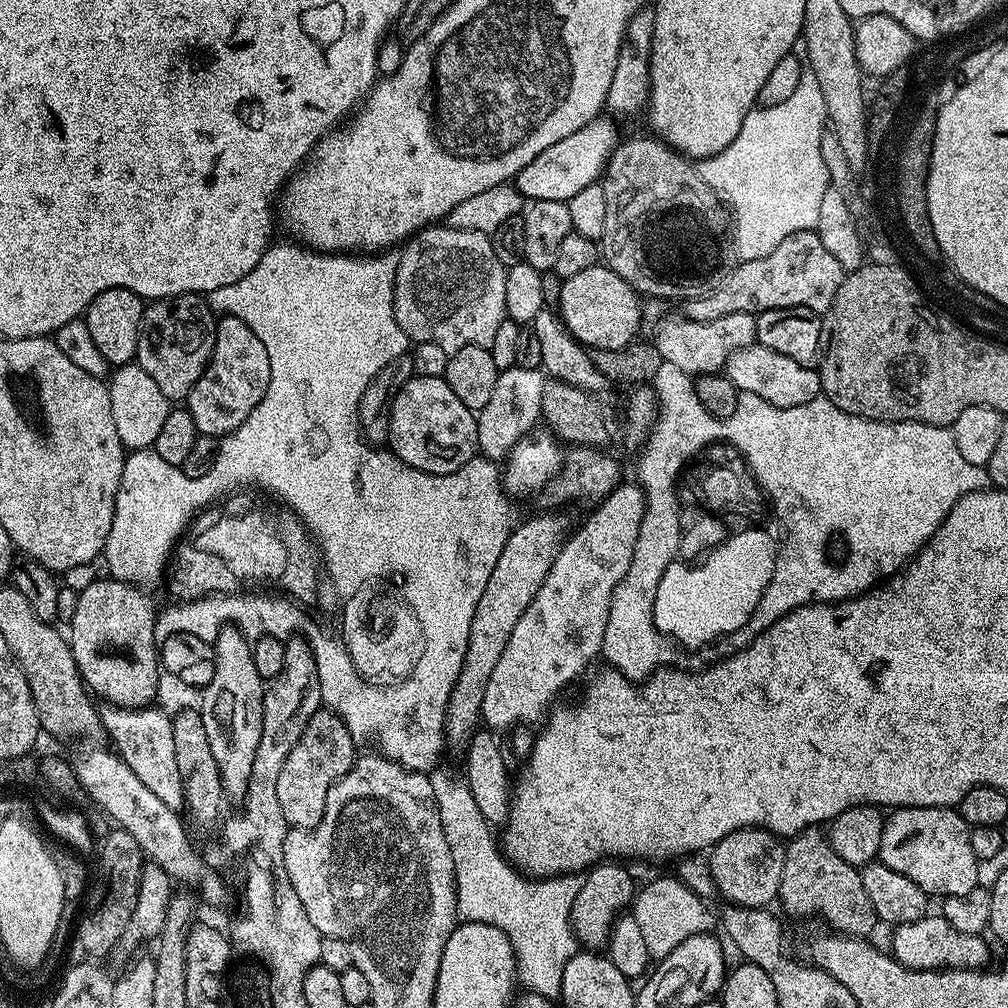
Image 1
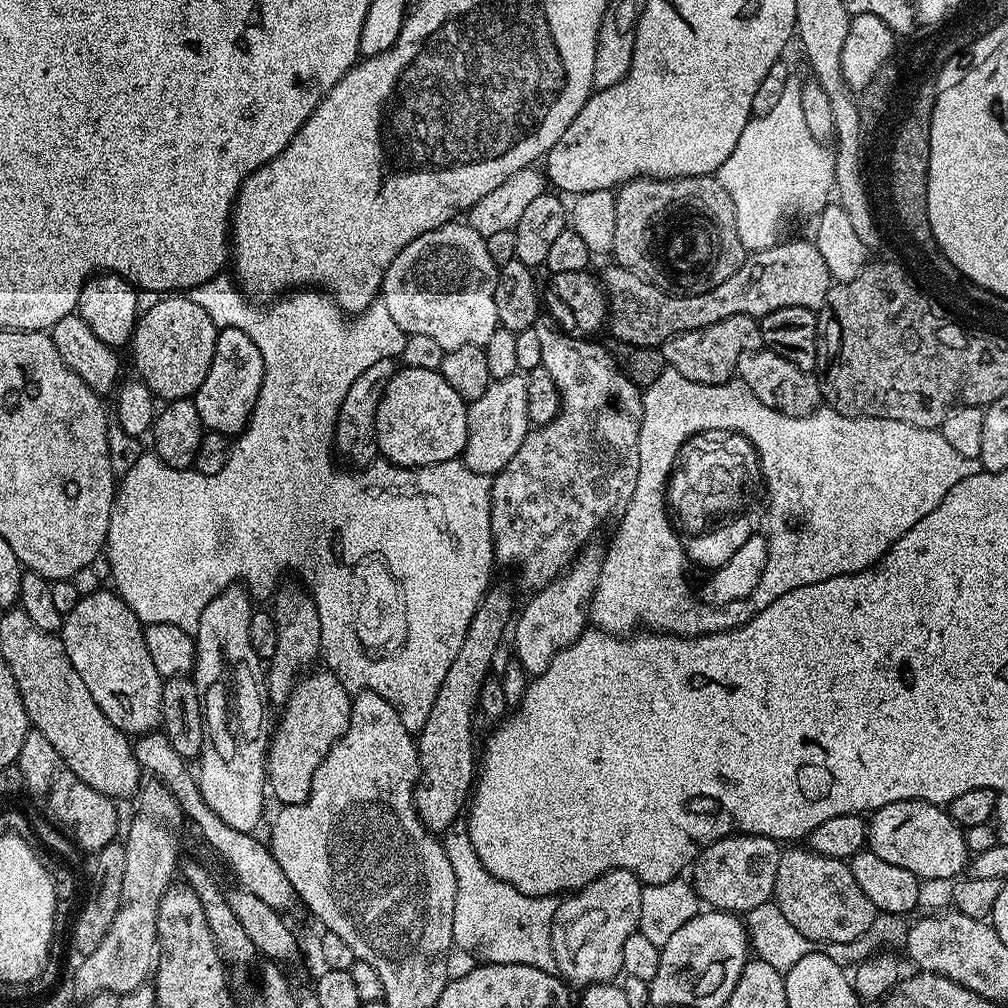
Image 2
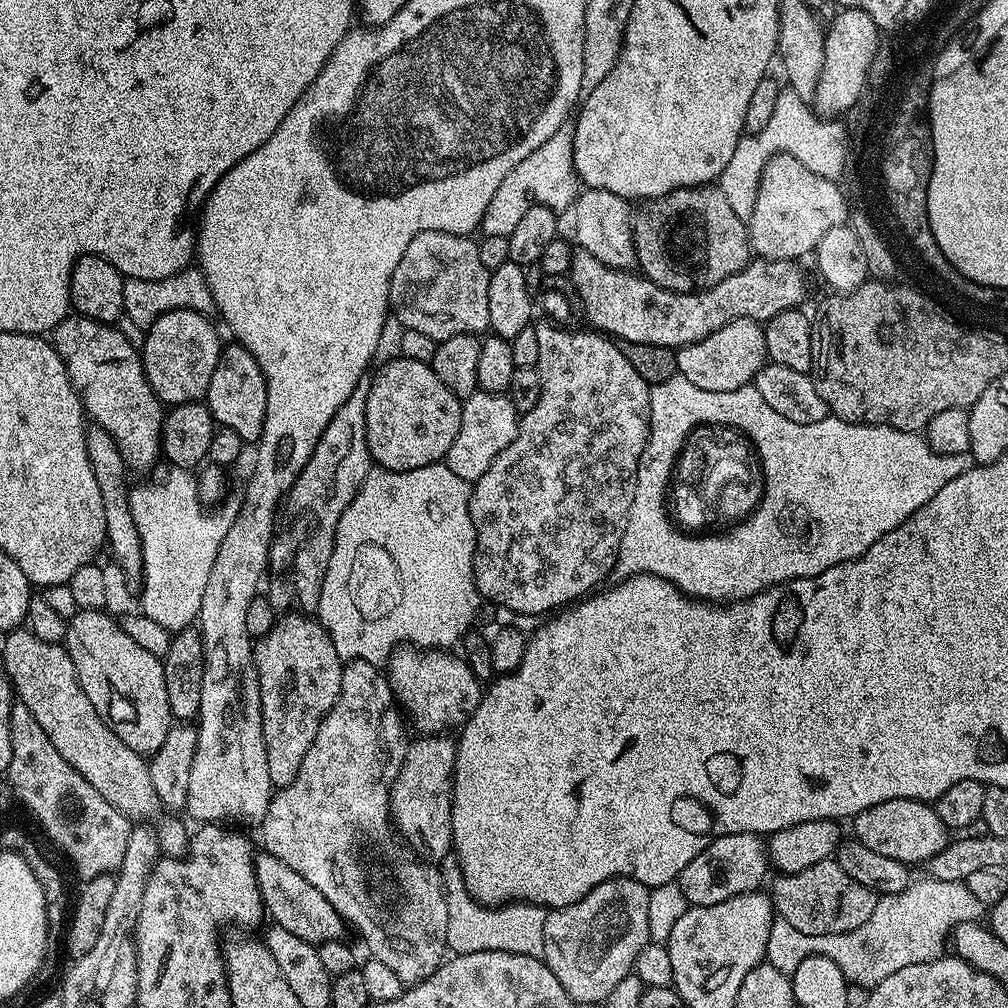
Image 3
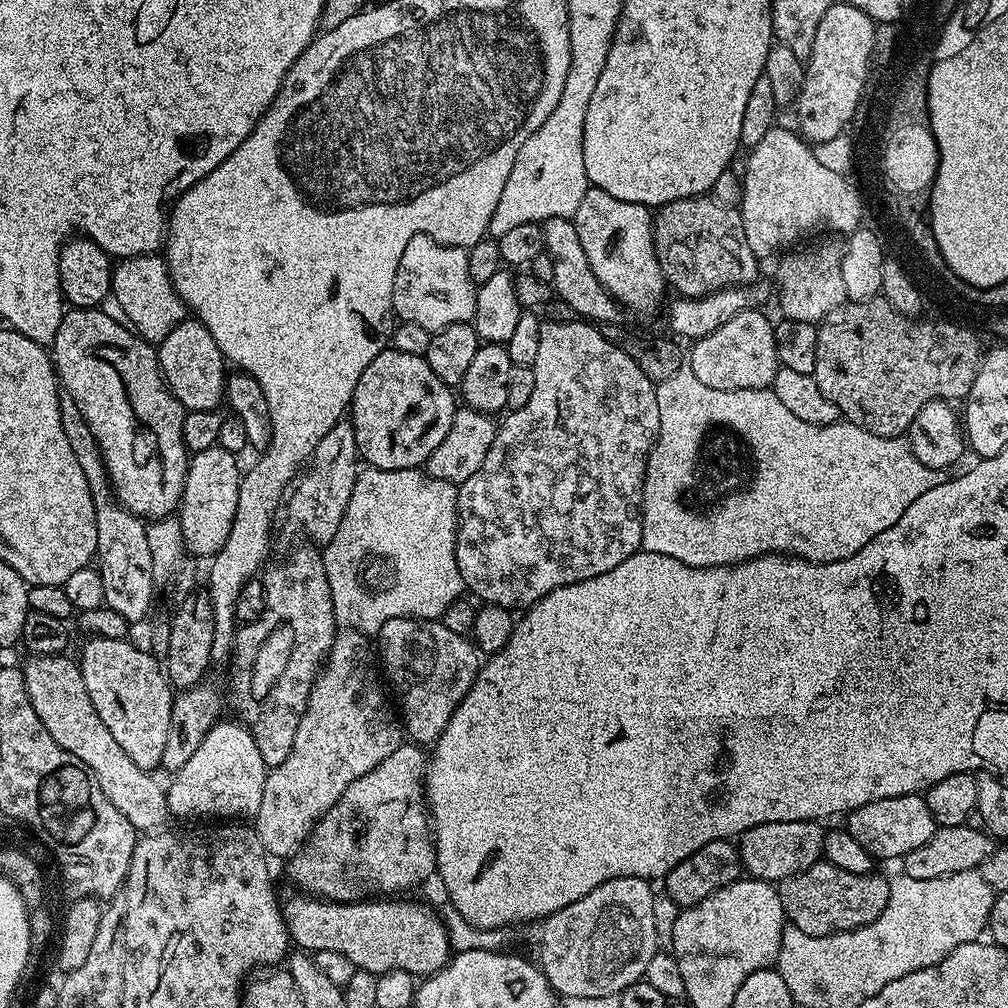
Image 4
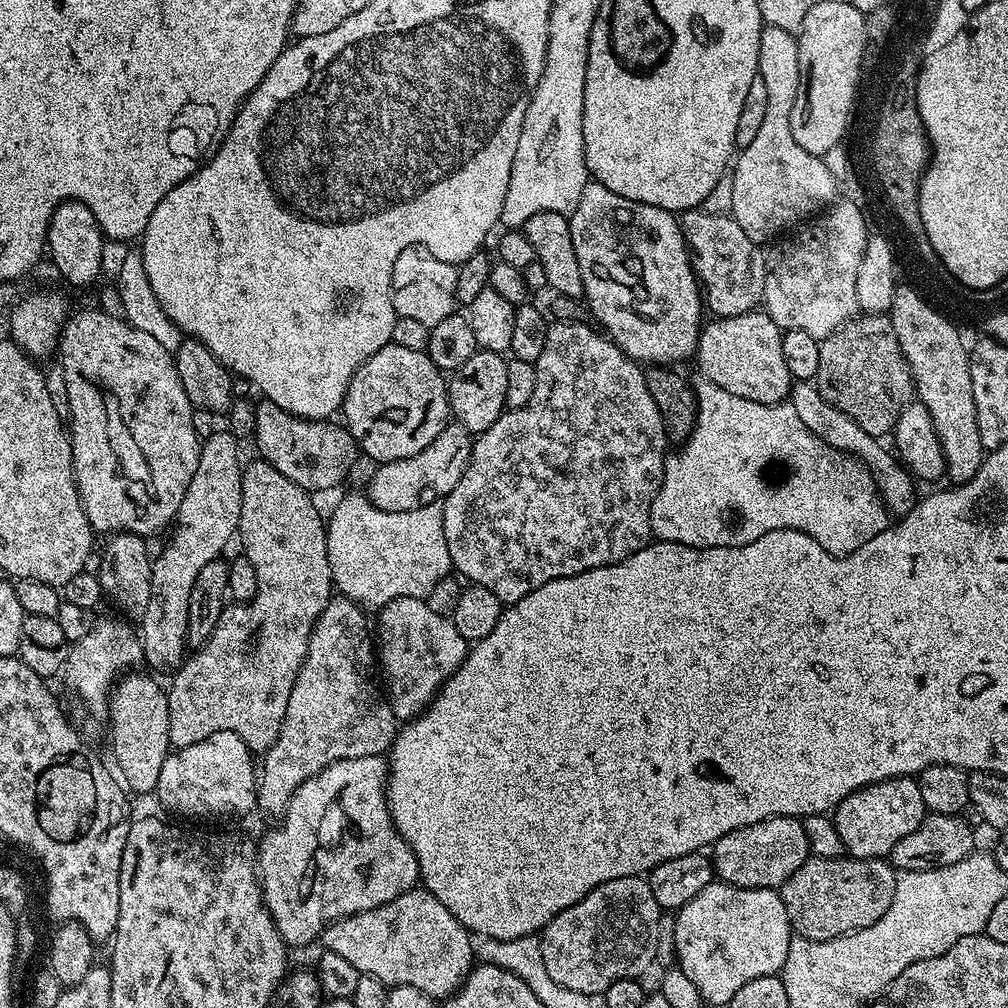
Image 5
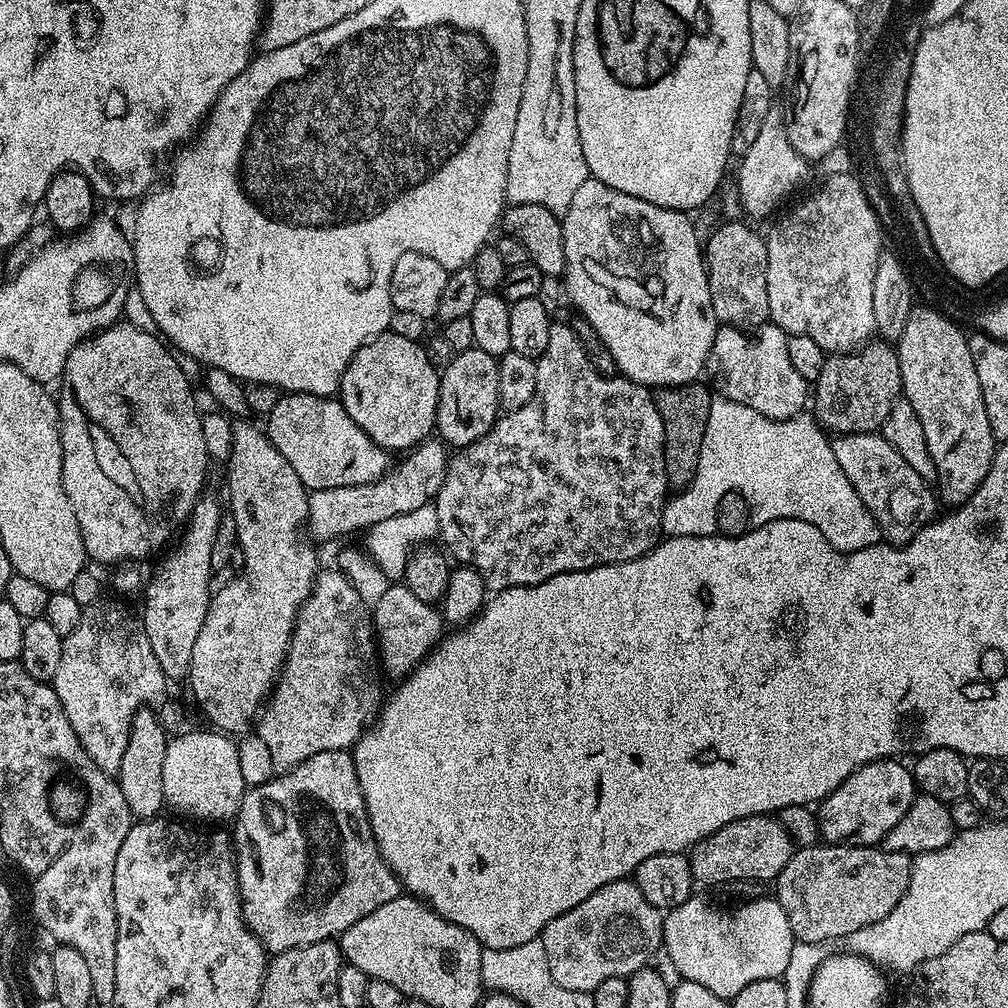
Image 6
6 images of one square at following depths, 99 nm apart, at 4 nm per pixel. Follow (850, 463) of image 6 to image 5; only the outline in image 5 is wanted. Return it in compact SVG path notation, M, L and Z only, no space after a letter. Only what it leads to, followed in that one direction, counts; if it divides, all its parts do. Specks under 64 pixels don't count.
M793 383L790 402L794 406L794 414L798 414L798 418L802 418L802 422L806 422L810 434L822 438L822 442L826 442L826 446L837 448L839 452L847 452L848 455L856 457L861 464L867 466L889 513L901 516L911 510L918 496L914 490L916 482L891 447L883 448L880 445L883 443L877 437L862 430L862 426L858 426L849 416L842 414L842 410L838 410L838 406L826 402L826 398L817 390L815 383Z

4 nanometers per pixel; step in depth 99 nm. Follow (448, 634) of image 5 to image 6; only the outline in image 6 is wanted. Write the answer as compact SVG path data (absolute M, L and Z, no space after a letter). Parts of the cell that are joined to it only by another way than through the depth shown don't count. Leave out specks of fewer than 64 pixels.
M390 584L378 604L373 606L372 613L381 667L396 680L407 677L436 647L444 634L444 619L439 609L420 600L405 584Z

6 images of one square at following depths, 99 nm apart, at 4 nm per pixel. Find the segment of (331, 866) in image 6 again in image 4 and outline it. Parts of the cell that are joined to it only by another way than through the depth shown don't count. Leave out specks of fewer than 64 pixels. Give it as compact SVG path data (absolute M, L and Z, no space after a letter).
M412 742L401 743L390 758L340 793L336 803L320 817L306 843L292 853L287 861L288 876L300 887L297 889L328 902L356 902L372 893L396 894L392 892L420 884L428 875L433 875L436 872L436 845L430 827L425 784L425 749Z

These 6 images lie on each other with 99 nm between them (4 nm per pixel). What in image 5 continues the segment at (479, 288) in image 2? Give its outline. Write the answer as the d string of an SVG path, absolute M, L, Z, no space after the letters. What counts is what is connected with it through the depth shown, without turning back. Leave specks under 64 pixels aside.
M426 246L402 250L398 262L394 262L392 275L392 310L396 316L414 318L428 329L438 326L442 318L457 311L456 287L458 286L457 265L451 260L438 258Z

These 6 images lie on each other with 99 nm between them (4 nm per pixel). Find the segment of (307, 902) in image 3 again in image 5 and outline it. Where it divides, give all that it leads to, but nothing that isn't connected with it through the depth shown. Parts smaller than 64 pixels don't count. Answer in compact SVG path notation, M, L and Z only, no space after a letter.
M423 886L410 889L406 894L394 898L394 902L386 902L386 906L337 920L320 933L319 943L323 951L346 958L346 962L350 962L350 966L361 974L378 978L389 986L414 986L414 990L422 990L422 994L437 1002L453 996L464 985L465 978L474 967L474 940L468 929Z

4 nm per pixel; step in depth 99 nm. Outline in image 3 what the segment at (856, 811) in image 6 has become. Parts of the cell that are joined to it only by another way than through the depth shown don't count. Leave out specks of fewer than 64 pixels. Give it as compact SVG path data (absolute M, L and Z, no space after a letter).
M891 800L862 810L851 821L855 839L877 854L886 854L909 866L923 865L950 842L949 829L940 823L935 807L922 800Z

